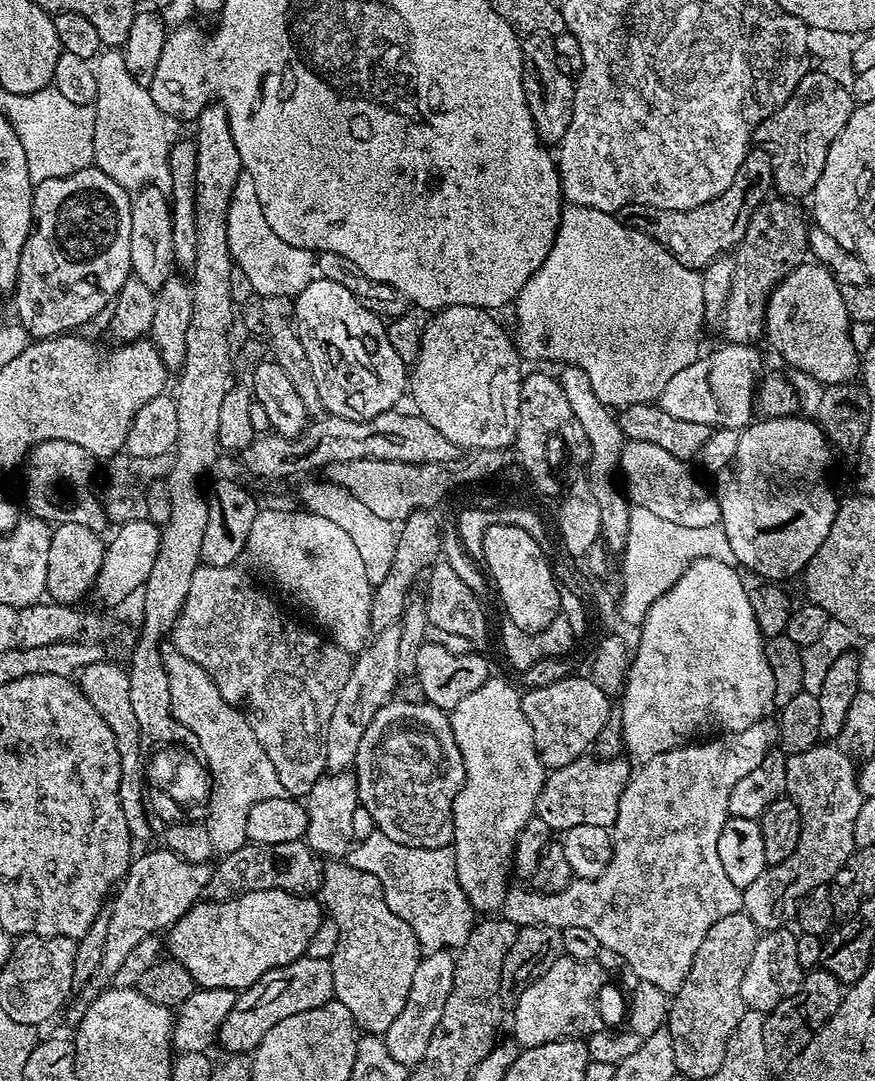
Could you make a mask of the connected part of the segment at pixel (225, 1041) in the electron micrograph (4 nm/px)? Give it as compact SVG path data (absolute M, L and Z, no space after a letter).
M300 957L282 968L272 968L248 988L243 989L236 997L236 1002L226 1016L225 1022L219 1028L217 1043L223 1047L225 1053L241 1055L251 1053L260 1044L271 1027L276 1026L291 1015L300 1014L305 1010L314 1010L317 1006L325 1005L335 997L332 961L326 959L310 959Z

